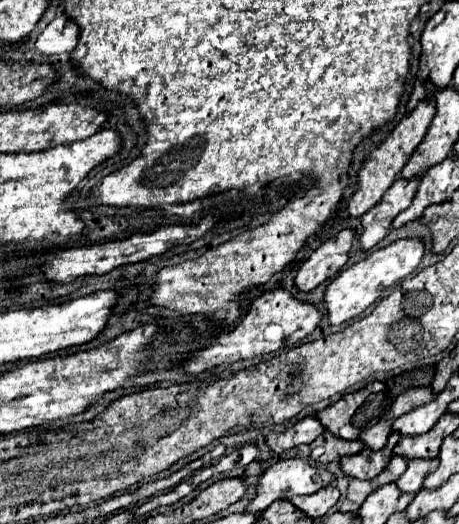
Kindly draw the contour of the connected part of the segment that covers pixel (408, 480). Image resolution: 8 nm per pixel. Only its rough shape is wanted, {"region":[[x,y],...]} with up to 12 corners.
{"region":[[412,459],[396,481],[402,493],[418,493],[438,459]]}

